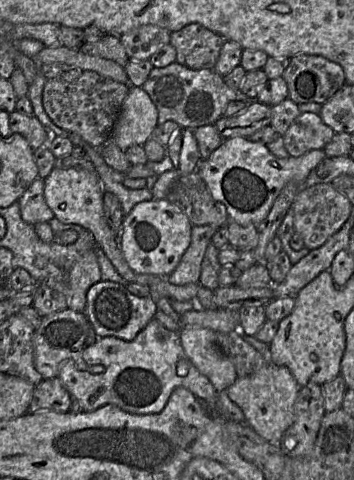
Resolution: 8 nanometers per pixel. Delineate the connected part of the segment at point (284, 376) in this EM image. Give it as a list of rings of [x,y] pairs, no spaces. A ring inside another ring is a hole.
[[[270,362],[249,376],[237,377],[227,394],[242,409],[246,422],[258,435],[268,442],[279,443],[293,424],[294,405],[300,388],[288,368]]]

